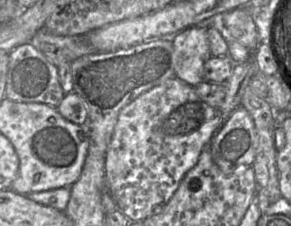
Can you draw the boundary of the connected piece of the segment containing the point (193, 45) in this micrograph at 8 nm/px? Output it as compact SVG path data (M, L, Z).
M191 26L172 37L175 77L196 86L204 81L205 63L212 57L207 26Z

